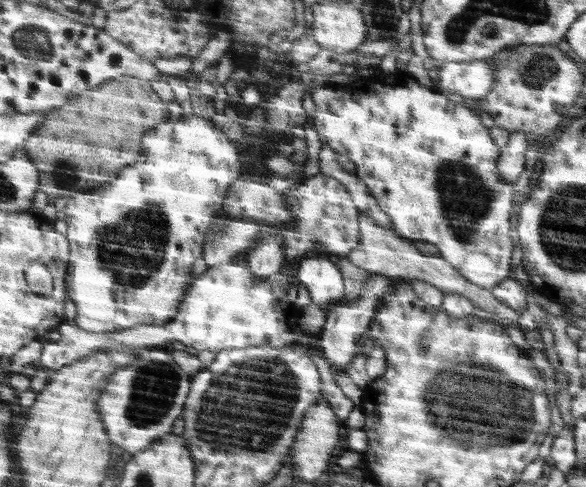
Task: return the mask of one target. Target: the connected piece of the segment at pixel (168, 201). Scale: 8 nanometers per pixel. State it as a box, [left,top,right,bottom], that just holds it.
[65,112,241,333]

